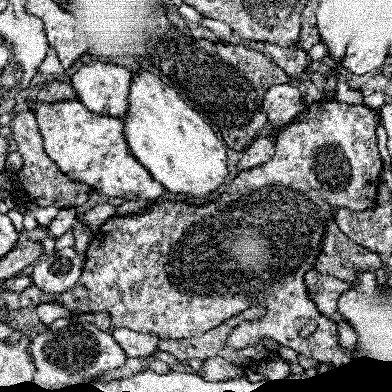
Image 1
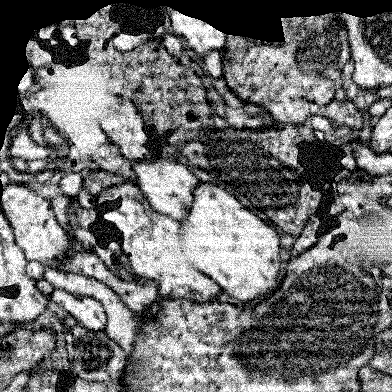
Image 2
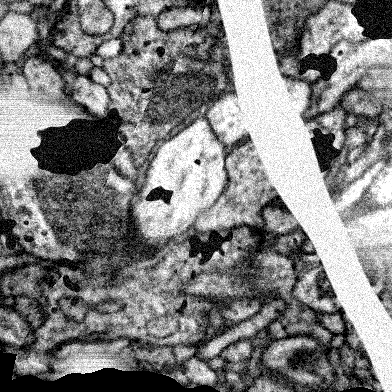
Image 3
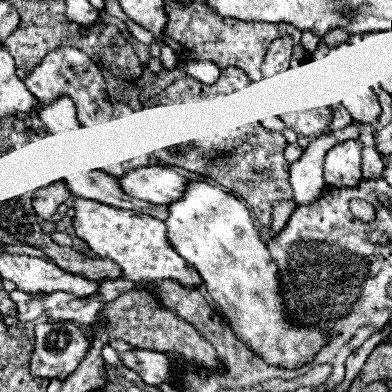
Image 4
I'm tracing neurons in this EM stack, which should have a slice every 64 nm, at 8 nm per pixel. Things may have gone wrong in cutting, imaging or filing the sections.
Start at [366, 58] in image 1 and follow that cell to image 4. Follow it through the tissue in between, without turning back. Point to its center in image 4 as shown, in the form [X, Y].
[343, 172]

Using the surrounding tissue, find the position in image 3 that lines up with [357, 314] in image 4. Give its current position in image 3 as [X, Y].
[49, 236]

